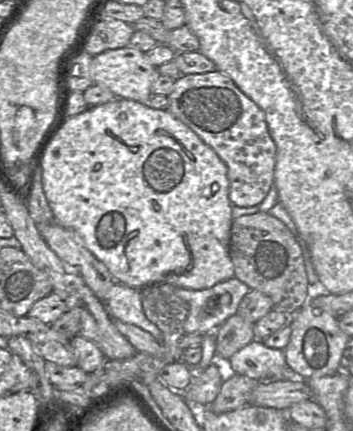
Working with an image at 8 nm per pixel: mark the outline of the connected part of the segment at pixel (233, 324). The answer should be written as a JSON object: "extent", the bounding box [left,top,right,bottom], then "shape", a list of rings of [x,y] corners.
{"extent":[216,315,254,360],"shape":[[[232,315],[216,329],[216,360],[228,360],[254,339],[254,323]]]}

